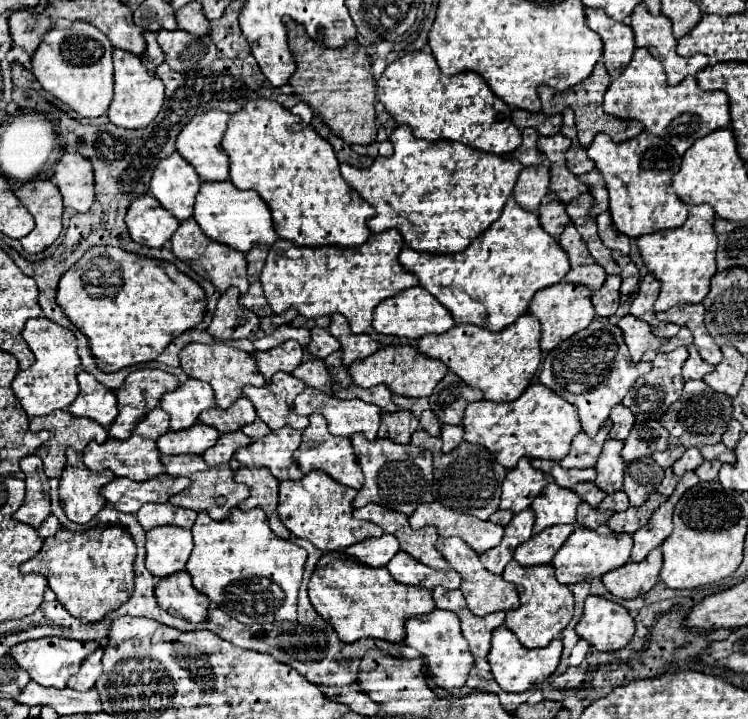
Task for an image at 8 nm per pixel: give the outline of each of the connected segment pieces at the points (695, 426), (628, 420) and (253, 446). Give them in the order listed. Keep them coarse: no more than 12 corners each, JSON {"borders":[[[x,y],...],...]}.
{"borders":[[[688,381],[662,415],[670,447],[720,443],[728,395]],[[620,403],[612,409],[610,437],[624,441],[634,425],[634,413]],[[282,427],[238,449],[244,467],[278,481],[302,479],[292,453],[302,431]]]}

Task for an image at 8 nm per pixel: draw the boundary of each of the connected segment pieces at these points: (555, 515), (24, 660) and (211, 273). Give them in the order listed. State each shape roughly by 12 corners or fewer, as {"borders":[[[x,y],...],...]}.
{"borders":[[[546,485],[532,501],[534,533],[574,523],[580,497]],[[60,637],[10,649],[44,685],[64,689],[100,645]],[[194,217],[172,253],[220,293],[248,289],[244,253],[208,239]]]}

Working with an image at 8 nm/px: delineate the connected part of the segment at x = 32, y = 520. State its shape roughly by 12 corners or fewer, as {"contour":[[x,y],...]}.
{"contour":[[26,477],[26,499],[16,521],[40,527],[50,501],[40,477]]}

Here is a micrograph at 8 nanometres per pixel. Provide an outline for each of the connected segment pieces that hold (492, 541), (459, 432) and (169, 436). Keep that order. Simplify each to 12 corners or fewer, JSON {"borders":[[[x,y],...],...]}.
{"borders":[[[420,503],[412,529],[434,525],[440,537],[456,535],[476,553],[502,541],[502,525]],[[442,425],[442,451],[464,441],[462,425]],[[204,423],[168,431],[162,455],[196,453],[216,445],[220,433]]]}

